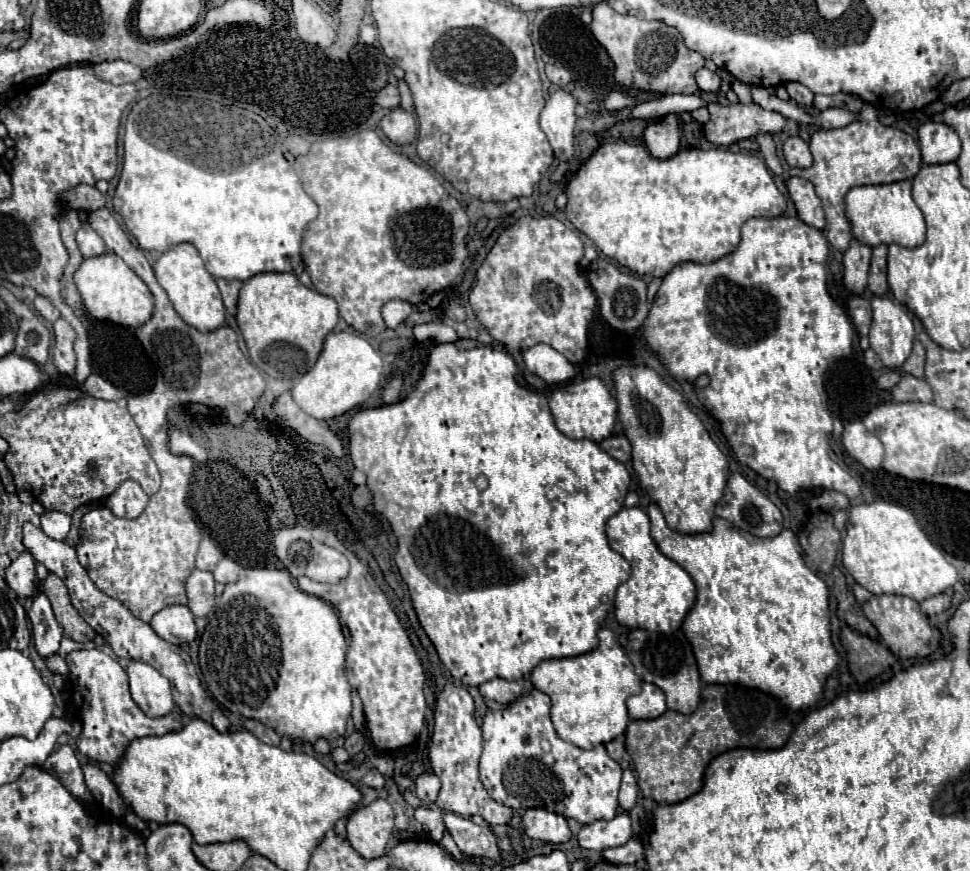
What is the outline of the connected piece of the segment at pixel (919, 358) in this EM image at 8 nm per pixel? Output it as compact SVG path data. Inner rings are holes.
M916 339L916 341L914 341L914 349L912 349L912 355L904 361L902 371L904 371L904 373L910 373L910 375L914 375L914 377L924 377L924 361L926 361L924 347L922 347L922 343Z

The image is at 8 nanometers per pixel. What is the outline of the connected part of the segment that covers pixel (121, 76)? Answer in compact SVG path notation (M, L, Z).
M104 61L104 63L92 65L92 69L100 79L110 81L114 85L136 83L138 79L142 79L142 69L128 61Z

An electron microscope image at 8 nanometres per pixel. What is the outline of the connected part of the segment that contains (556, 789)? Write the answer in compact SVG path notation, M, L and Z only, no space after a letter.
M532 689L528 693L522 693L518 699L514 699L508 707L504 709L498 709L498 711L492 711L488 709L486 715L484 715L484 723L482 723L482 735L484 735L484 751L482 751L482 757L480 757L480 781L482 785L486 787L486 791L490 793L490 797L496 801L496 803L502 803L506 807L512 807L512 809L546 809L546 811L552 811L556 815L562 815L566 819L576 819L578 823L592 823L592 821L598 821L598 819L612 819L616 813L618 813L618 787L620 787L620 779L622 779L622 769L620 765L606 753L606 747L604 745L598 745L598 747L592 747L588 751L560 739L552 727L552 721L550 721L550 699L546 693L538 691L538 689Z

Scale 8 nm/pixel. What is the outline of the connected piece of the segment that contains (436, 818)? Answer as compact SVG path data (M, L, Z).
M418 807L414 811L414 817L428 827L430 837L438 843L444 835L444 821L442 821L442 811L440 809L432 809L432 807Z

